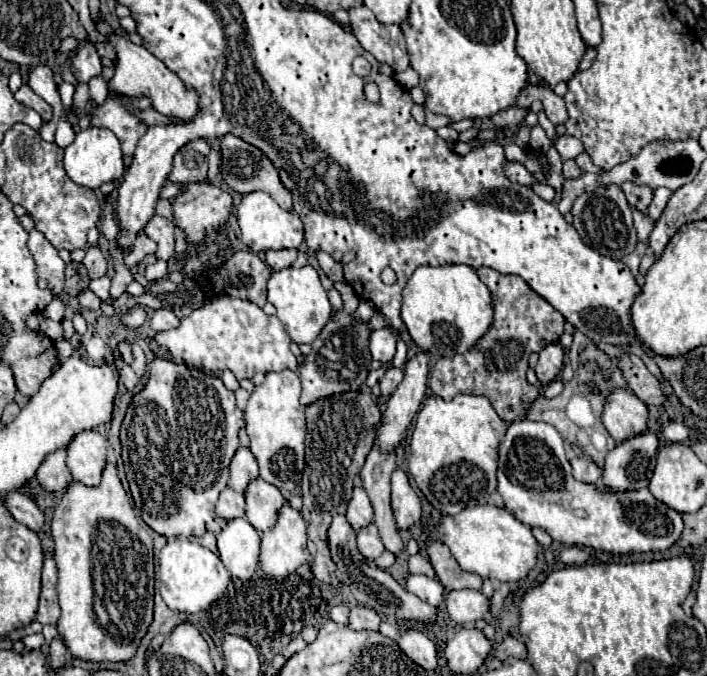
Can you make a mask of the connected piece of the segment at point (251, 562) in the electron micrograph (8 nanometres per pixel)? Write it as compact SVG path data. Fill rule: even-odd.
M231 519L217 537L223 565L233 577L249 579L259 563L259 535L247 519Z

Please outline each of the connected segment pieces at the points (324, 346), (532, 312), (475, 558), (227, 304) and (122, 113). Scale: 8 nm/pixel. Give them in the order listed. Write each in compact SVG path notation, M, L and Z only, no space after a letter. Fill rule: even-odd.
M335 283L335 289L341 293L343 311L337 311L337 317L325 325L321 335L311 345L313 351L305 357L305 361L299 367L299 375L303 383L303 393L301 393L303 407L323 397L341 395L345 391L357 391L365 383L367 373L369 373L369 367L367 367L371 365L371 355L367 347L369 329L365 323L355 323L351 319L351 313L357 309L359 299L347 283Z
M479 267L477 275L493 295L495 321L489 333L469 353L455 355L451 359L439 359L431 369L429 387L443 399L453 399L459 393L483 395L503 421L513 423L523 419L529 403L539 397L537 387L531 387L525 379L529 369L527 359L531 353L539 353L545 345L557 341L557 337L563 335L565 319L521 277L501 275L489 267Z
M473 505L465 507L459 515L443 515L435 525L435 537L449 547L463 571L499 581L523 579L539 555L539 543L531 535L531 527L493 505Z
M215 295L211 297L203 307L195 309L189 317L183 317L177 329L169 329L165 333L157 333L155 341L159 347L163 347L171 361L175 363L189 363L189 367L203 369L207 375L217 375L219 371L229 369L239 381L251 379L255 373L269 373L269 371L283 371L291 369L297 371L297 359L289 349L289 335L281 327L281 321L277 317L269 317L259 309L255 303L245 299L235 299L231 295Z
M107 97L103 107L95 109L93 125L113 131L121 144L125 156L133 156L139 139L146 133L148 126L141 123L133 111L151 107L145 97L127 97L127 107L119 99Z

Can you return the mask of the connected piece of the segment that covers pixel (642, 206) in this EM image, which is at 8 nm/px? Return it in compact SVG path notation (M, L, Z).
M623 183L619 187L623 189L629 205L633 205L637 211L647 215L647 207L653 201L653 189L645 187L645 185L633 185L633 183Z

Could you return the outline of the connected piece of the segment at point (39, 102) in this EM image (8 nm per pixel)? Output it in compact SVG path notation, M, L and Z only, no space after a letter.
M23 85L23 87L15 93L15 99L17 99L19 103L23 103L23 105L35 109L35 111L43 117L43 121L51 121L51 115L53 115L53 113L51 113L51 107L49 107L39 95L35 95L35 93L29 89L29 85Z

